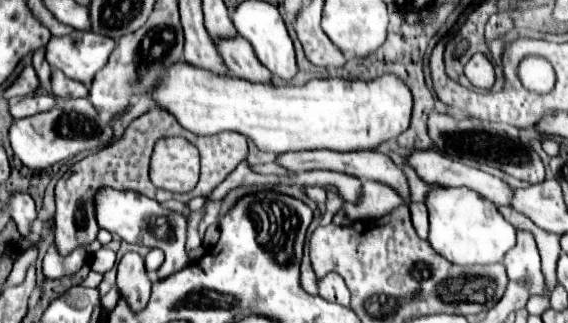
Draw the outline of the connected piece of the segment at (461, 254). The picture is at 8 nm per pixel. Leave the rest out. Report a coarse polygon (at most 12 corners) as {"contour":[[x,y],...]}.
{"contour":[[469,188],[427,196],[429,244],[459,266],[497,264],[515,228]]}

